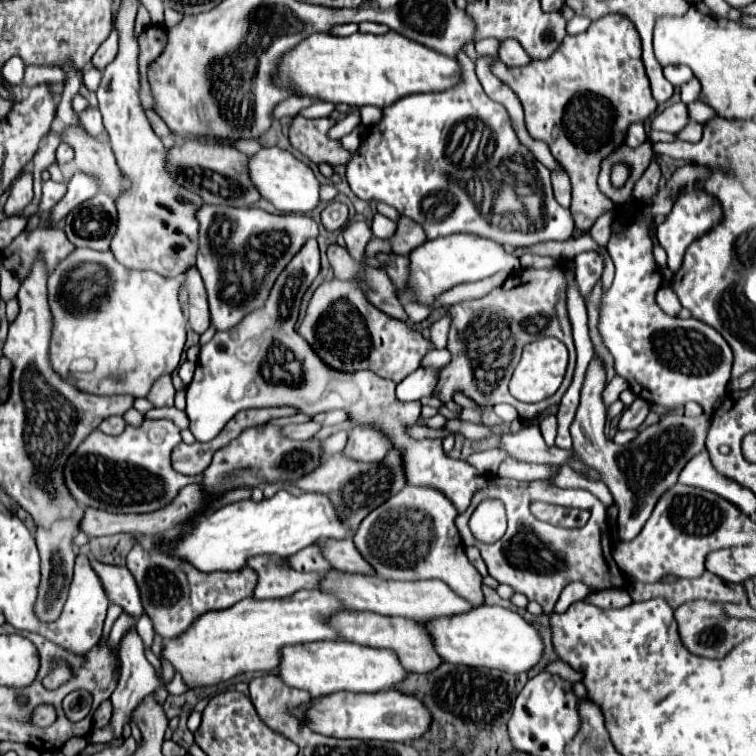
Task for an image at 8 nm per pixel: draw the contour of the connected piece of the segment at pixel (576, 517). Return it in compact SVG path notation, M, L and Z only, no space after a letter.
M534 502L532 504L532 514L538 520L550 522L550 524L562 526L562 528L580 528L588 520L586 510L566 508L566 506L552 506L552 504L544 504L544 502Z

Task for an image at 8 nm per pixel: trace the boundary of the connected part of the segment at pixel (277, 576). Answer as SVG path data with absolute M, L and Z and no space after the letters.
M254 556L248 562L258 574L258 584L254 598L286 598L302 588L316 588L320 574L316 572L294 572L284 560L274 560L270 556Z

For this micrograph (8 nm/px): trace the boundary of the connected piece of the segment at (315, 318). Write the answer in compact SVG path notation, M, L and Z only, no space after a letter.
M330 280L318 286L298 332L328 366L346 372L368 368L380 378L390 378L396 384L420 368L422 356L432 348L432 342L408 328L406 322L390 318L388 314L374 308L366 300L358 282L342 280Z

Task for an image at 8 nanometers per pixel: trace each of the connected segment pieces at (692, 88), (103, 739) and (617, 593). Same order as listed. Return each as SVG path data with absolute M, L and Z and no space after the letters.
M694 76L692 80L688 80L686 84L682 84L682 102L688 104L688 102L694 102L700 94L700 82L698 78Z
M110 723L104 728L94 728L90 733L90 741L93 743L108 743L113 739L113 731Z
M604 590L604 592L588 594L584 602L594 604L598 608L622 608L622 606L632 604L632 598L626 590Z

